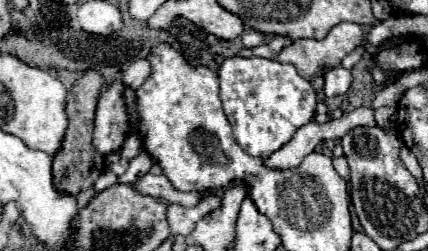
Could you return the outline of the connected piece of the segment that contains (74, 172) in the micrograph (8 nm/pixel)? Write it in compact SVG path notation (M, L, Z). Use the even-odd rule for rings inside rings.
M92 70L92 72L86 72L82 78L78 78L68 94L68 104L66 104L66 116L68 116L68 130L62 138L62 146L60 150L54 154L54 162L52 162L52 178L54 178L54 184L58 186L58 190L62 194L72 194L76 196L80 190L86 190L90 188L98 178L100 174L106 170L106 162L104 162L104 156L98 154L94 148L92 148L92 130L94 130L94 110L96 110L96 100L98 100L98 94L104 86L104 78ZM60 168L68 168L68 174L62 176L60 174Z

